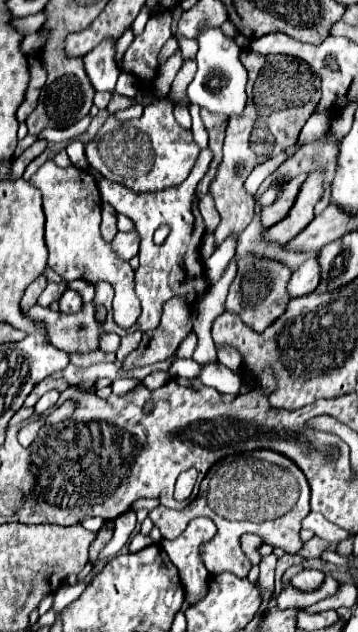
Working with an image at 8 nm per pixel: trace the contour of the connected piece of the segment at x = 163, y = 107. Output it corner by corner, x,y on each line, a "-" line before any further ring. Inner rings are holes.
158,98
144,108
144,114
138,120
120,122
114,114
110,114
104,126
100,128
100,132
96,134
96,138
86,144
86,158
90,158
88,164
96,172
100,172
104,178
112,182
120,182
122,186
136,190
136,192
158,192
158,190
178,186
180,182
184,182
182,176
190,174
200,148
194,142
192,132
184,130
174,120
172,110
174,110
172,102
168,102
166,98

